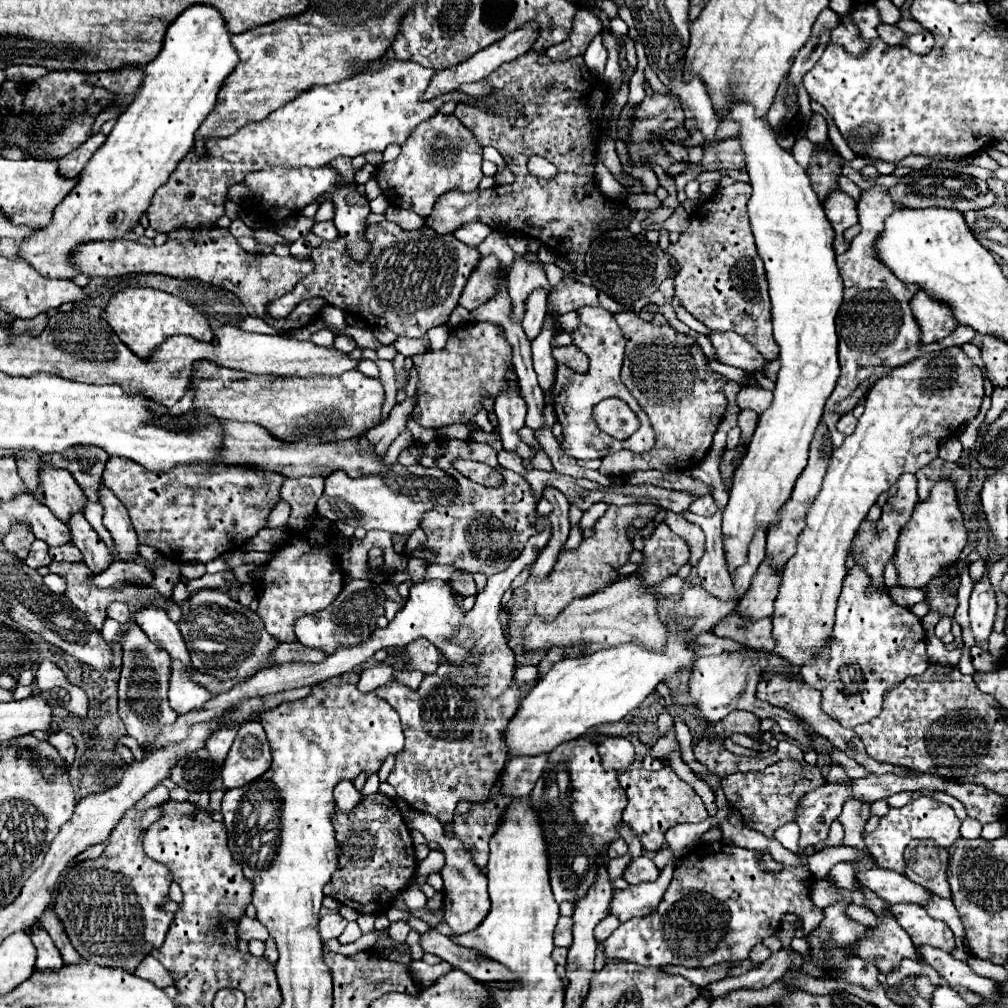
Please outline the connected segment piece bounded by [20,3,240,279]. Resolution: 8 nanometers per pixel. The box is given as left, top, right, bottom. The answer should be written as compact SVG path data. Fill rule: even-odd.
M196 3L190 5L186 11L182 11L180 17L176 17L176 21L166 31L162 51L144 67L144 79L132 103L120 113L106 143L92 155L92 159L80 173L78 185L54 209L52 223L36 231L32 237L28 237L22 243L20 257L24 261L36 267L44 277L72 279L74 275L78 275L78 271L68 263L68 255L80 243L98 241L98 239L120 239L124 237L126 231L132 229L134 223L138 223L140 215L148 209L156 189L168 181L170 173L188 155L188 151L192 151L200 123L214 109L226 77L234 71L234 67L240 61L230 37L232 33L228 31L222 13L212 5Z

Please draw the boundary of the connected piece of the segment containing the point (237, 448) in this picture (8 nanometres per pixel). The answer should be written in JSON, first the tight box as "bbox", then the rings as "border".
{"bbox":[224,421,388,477],"border":[[[224,421],[224,461],[242,463],[242,465],[256,465],[256,469],[276,471],[286,477],[302,477],[302,475],[322,475],[328,477],[334,471],[344,471],[348,477],[364,477],[364,475],[376,475],[388,469],[384,463],[384,455],[378,455],[374,445],[362,437],[352,437],[348,441],[334,441],[334,443],[320,443],[320,445],[308,445],[306,441],[288,443],[278,441],[276,437],[270,437],[270,433],[254,423],[240,423],[240,421]]]}

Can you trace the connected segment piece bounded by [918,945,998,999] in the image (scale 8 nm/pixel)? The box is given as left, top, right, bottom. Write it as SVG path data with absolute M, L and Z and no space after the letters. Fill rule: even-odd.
M920 945L918 955L922 957L924 963L932 965L952 987L960 985L960 987L964 987L972 993L978 993L982 997L988 997L988 999L998 995L996 981L976 975L966 963L954 959L950 953L944 953L942 949L936 949L932 945Z

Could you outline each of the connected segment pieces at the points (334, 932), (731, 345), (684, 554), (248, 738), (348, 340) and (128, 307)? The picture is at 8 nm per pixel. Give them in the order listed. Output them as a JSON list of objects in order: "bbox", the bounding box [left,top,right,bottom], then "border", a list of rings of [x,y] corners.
[{"bbox":[318,911,348,941],"border":[[[330,911],[330,913],[326,913],[324,917],[320,917],[318,931],[320,931],[322,941],[328,941],[328,939],[338,937],[338,935],[344,931],[346,923],[348,923],[348,921],[346,921],[340,913],[336,913],[336,911]]]},{"bbox":[708,331,768,373],"border":[[[710,331],[708,339],[716,349],[716,359],[724,365],[732,365],[752,373],[756,369],[764,371],[764,365],[768,363],[744,337],[734,331]]]},{"bbox":[634,525,690,587],"border":[[[656,525],[650,537],[644,537],[644,561],[638,565],[634,577],[642,585],[656,587],[662,579],[674,575],[690,557],[688,543],[670,531],[668,525]]]},{"bbox":[222,721,272,789],"border":[[[248,721],[238,729],[232,749],[222,767],[222,781],[226,789],[242,787],[260,777],[272,761],[272,749],[264,727],[258,721]]]},{"bbox":[334,335,356,353],"border":[[[338,335],[338,337],[334,339],[334,347],[336,347],[338,351],[342,351],[342,353],[350,353],[350,351],[356,347],[356,341],[354,341],[352,337],[348,337],[348,335]]]},{"bbox":[106,289,216,359],"border":[[[122,289],[116,293],[106,307],[106,321],[118,333],[120,341],[140,359],[150,359],[154,351],[172,335],[190,335],[198,341],[216,341],[208,317],[196,311],[192,305],[184,303],[180,297],[158,291],[158,289]]]}]

